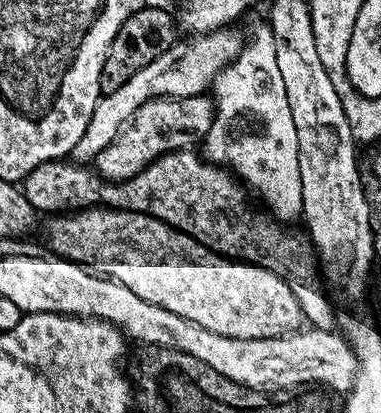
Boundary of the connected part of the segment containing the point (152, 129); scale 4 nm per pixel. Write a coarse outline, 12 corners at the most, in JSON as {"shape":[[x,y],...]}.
{"shape":[[154,98],[94,158],[107,182],[193,147],[214,103]]}

